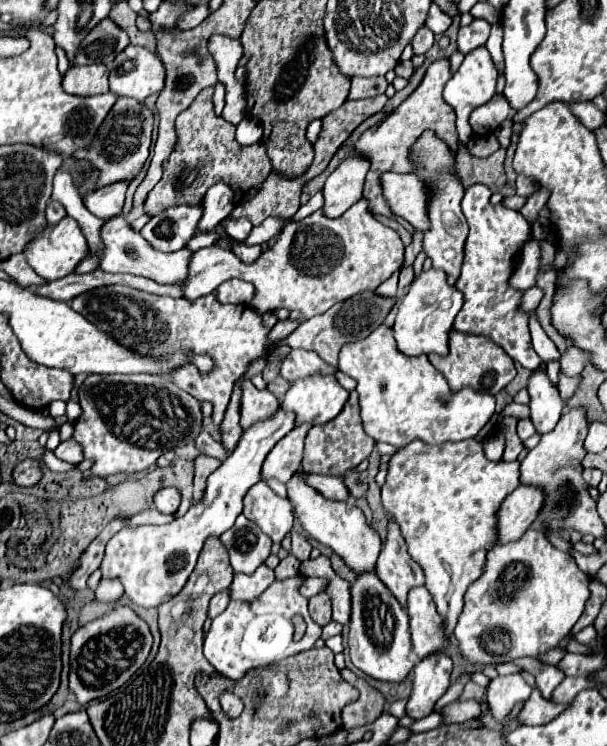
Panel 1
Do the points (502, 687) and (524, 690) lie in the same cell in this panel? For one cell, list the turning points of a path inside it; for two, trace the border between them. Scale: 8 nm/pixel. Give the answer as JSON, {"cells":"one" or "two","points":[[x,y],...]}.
{"cells":"one","points":[[513,690]]}

